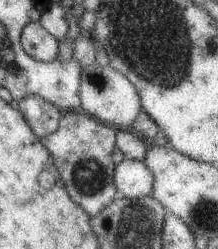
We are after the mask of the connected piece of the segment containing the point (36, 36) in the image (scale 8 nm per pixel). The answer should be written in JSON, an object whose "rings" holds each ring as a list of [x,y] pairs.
{"rings":[[[38,21],[29,22],[20,32],[21,45],[34,60],[52,63],[57,59],[60,40],[48,33]]]}

